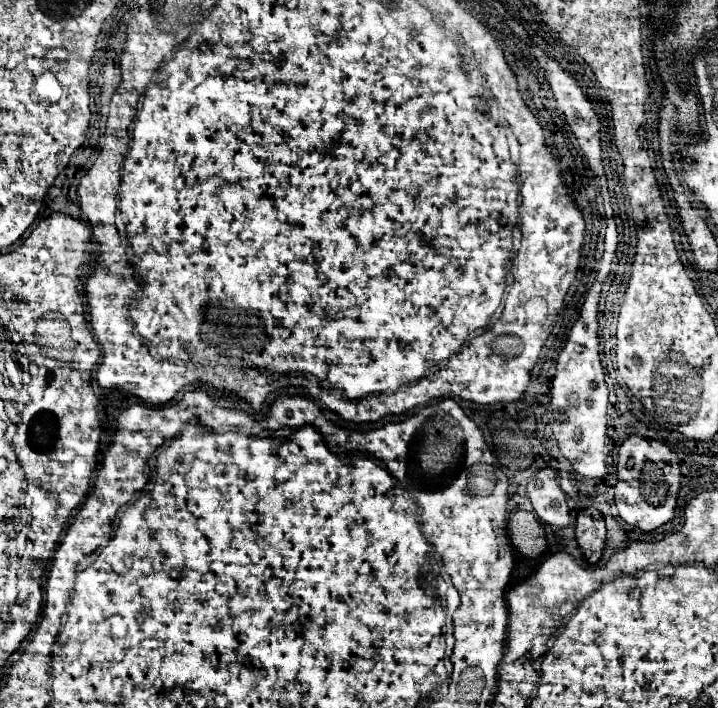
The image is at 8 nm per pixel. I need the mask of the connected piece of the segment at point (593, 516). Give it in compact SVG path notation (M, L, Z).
M594 507L579 512L575 526L577 544L589 564L597 564L605 546L605 518Z

